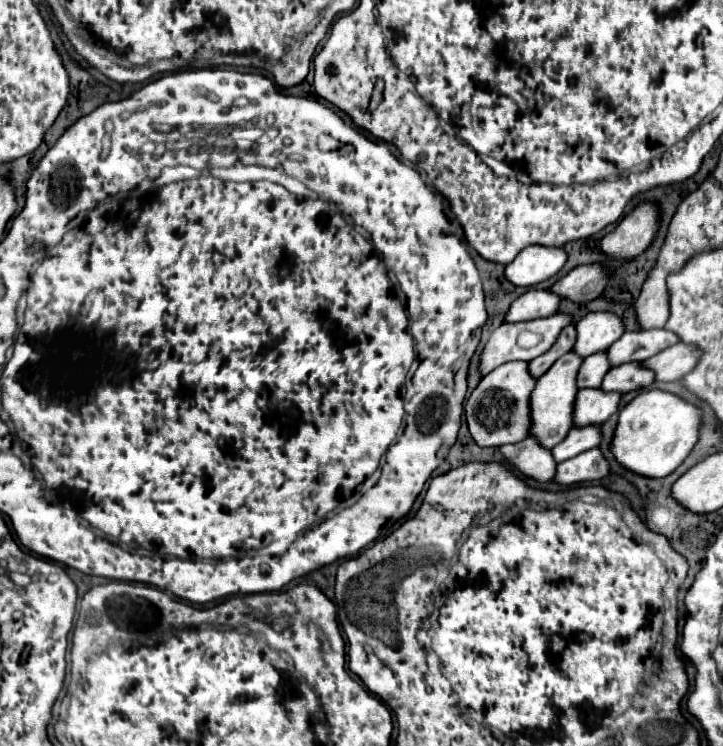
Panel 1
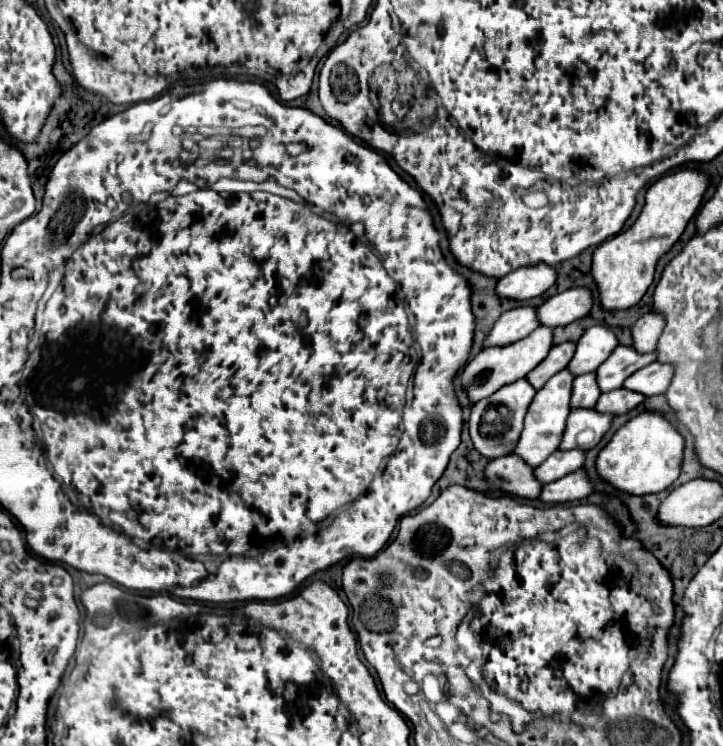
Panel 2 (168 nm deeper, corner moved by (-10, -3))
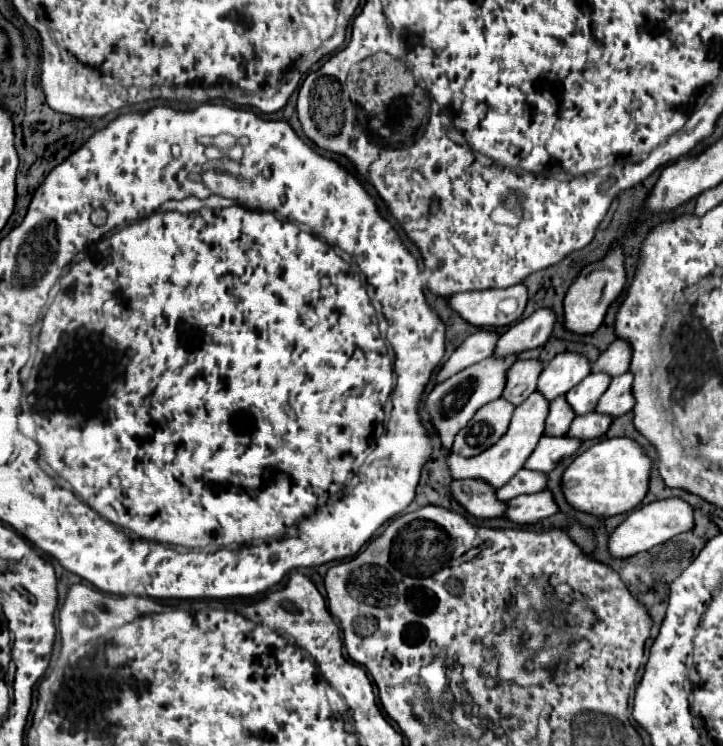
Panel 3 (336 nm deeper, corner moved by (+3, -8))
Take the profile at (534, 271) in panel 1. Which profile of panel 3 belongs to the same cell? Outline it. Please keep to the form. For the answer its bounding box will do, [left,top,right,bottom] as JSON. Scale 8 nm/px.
[447,284,527,328]

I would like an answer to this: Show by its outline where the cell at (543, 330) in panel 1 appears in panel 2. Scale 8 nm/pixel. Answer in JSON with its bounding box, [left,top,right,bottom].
[462,327,554,403]

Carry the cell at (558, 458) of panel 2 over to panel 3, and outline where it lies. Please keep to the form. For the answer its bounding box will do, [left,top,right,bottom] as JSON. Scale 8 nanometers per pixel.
[497,468,547,502]

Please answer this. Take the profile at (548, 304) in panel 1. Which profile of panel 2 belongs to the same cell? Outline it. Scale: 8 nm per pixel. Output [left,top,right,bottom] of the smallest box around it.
[484,305,540,347]

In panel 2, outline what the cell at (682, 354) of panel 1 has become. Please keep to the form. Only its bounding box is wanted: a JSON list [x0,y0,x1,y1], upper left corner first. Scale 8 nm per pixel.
[624,361,674,397]

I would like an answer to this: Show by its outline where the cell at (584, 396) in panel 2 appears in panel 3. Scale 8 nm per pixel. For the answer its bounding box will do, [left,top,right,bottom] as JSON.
[545,398,575,436]

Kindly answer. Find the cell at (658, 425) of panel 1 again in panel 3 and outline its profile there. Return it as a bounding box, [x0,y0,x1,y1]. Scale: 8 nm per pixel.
[561,438,651,516]

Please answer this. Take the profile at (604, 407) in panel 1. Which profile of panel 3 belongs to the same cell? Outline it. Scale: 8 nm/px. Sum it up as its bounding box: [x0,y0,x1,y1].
[523,436,581,472]

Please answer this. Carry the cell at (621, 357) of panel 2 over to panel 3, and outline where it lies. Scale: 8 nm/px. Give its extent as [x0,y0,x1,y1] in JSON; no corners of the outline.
[565,372,611,416]

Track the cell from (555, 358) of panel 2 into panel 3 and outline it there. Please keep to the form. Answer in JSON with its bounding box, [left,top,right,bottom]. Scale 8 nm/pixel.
[501,360,543,406]

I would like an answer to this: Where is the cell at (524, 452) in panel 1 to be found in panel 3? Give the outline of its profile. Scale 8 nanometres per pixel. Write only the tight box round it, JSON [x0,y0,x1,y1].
[451,480,507,520]

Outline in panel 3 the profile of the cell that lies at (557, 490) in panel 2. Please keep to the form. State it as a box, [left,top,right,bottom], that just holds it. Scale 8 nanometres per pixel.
[505,490,557,524]

